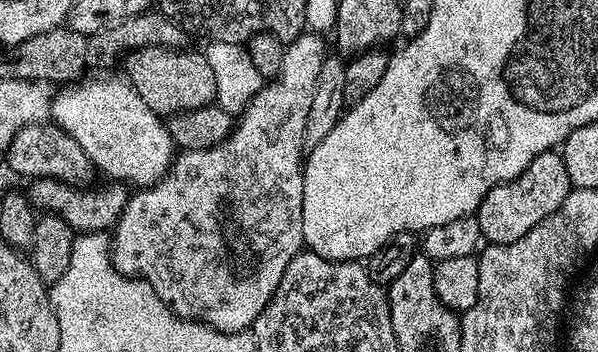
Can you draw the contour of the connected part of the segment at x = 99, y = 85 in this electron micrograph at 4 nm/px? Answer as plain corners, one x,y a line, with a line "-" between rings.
87,76
78,84
60,89
63,91
51,100
50,121
73,136
85,148
85,156
89,156
96,171
104,170
108,179
135,188
154,186
167,175
177,157
167,122
137,96
130,82
107,77
111,76

